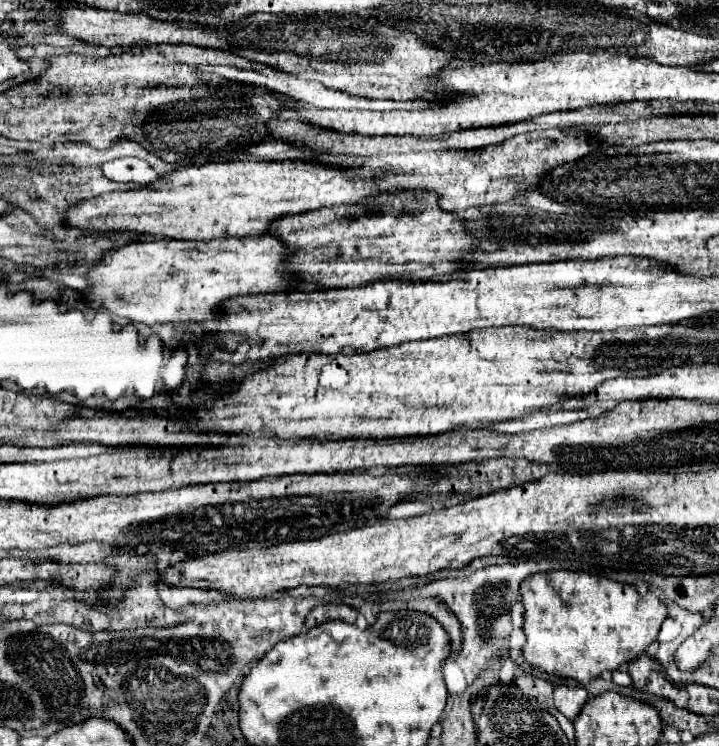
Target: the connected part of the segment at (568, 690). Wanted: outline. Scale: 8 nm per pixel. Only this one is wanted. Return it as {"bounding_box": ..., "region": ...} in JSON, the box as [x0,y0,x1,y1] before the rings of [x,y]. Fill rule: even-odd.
{"bounding_box":[553,684,589,720],"region":[[[563,684],[563,686],[557,686],[557,688],[555,688],[553,698],[555,698],[555,708],[557,708],[561,714],[565,714],[569,720],[573,720],[573,718],[579,714],[581,706],[585,704],[585,700],[587,700],[589,696],[587,696],[587,690],[585,690],[585,688],[565,686],[565,684]]]}

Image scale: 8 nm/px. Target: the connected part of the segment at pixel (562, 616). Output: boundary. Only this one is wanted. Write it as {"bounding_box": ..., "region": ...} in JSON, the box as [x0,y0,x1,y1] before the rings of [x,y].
{"bounding_box":[521,570,669,684],"region":[[[551,570],[533,574],[531,578],[521,582],[521,596],[525,604],[525,626],[523,626],[523,632],[527,636],[527,642],[523,646],[525,660],[547,674],[573,678],[579,684],[587,684],[607,670],[609,672],[619,670],[619,666],[631,664],[637,656],[645,654],[649,644],[657,640],[663,620],[669,616],[667,606],[655,594],[641,596],[637,588],[631,584],[621,584],[579,570]]]}

